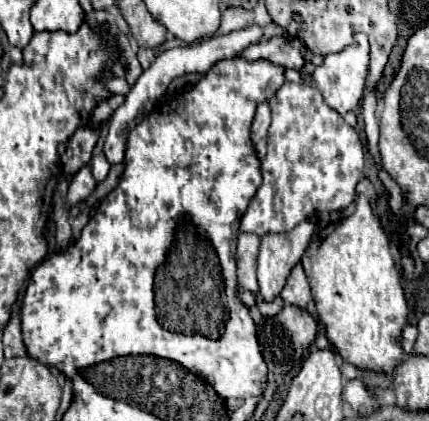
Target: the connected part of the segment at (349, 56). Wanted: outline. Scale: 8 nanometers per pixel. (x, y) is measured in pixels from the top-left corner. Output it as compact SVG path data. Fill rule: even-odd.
M355 33L353 37L355 37L355 45L349 45L339 53L327 53L323 57L323 63L313 73L313 81L317 89L323 93L329 107L339 111L341 115L359 107L361 97L365 93L365 79L369 73L369 41L361 33Z

